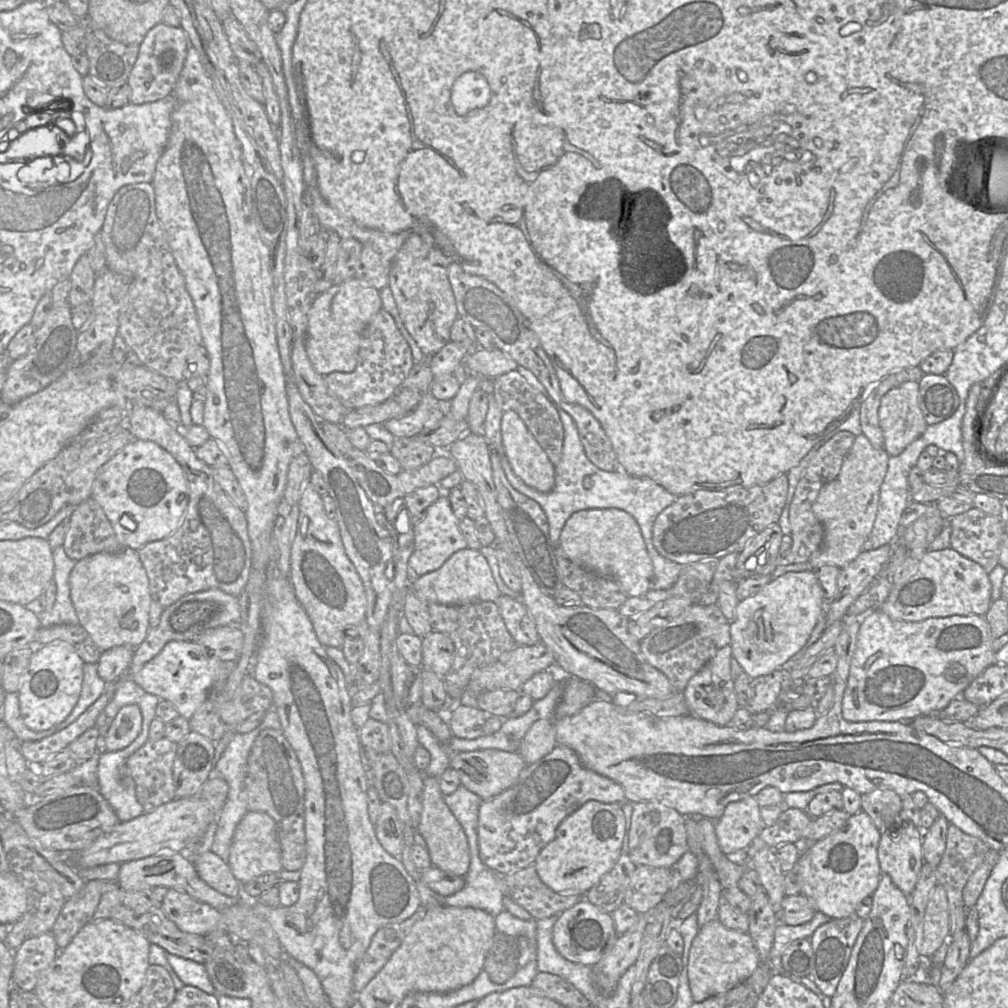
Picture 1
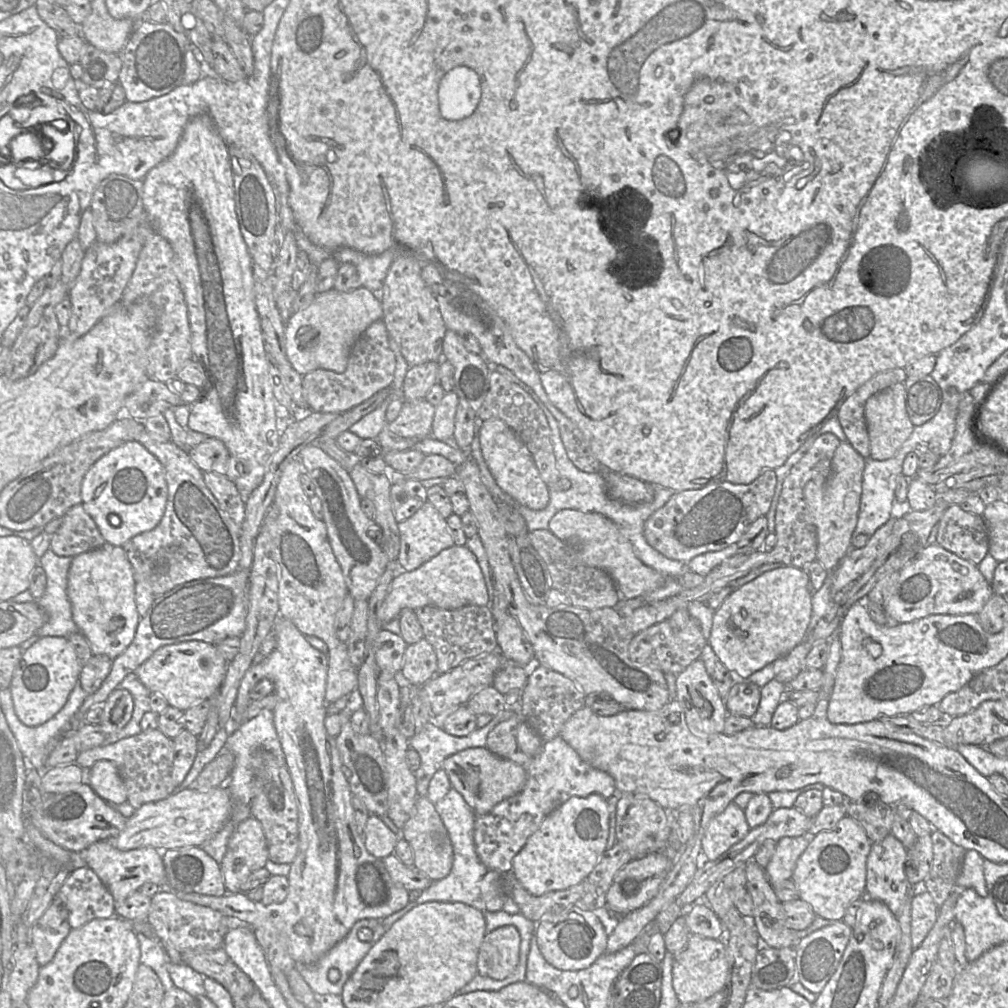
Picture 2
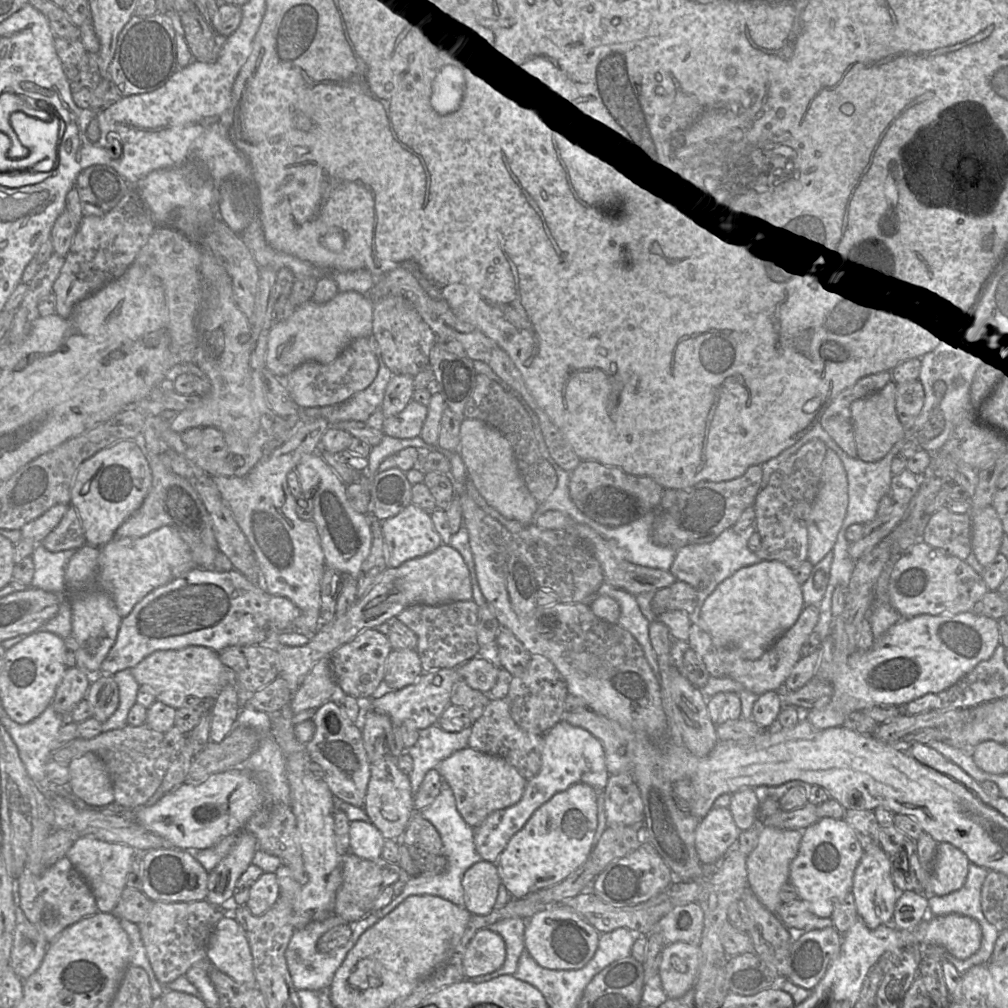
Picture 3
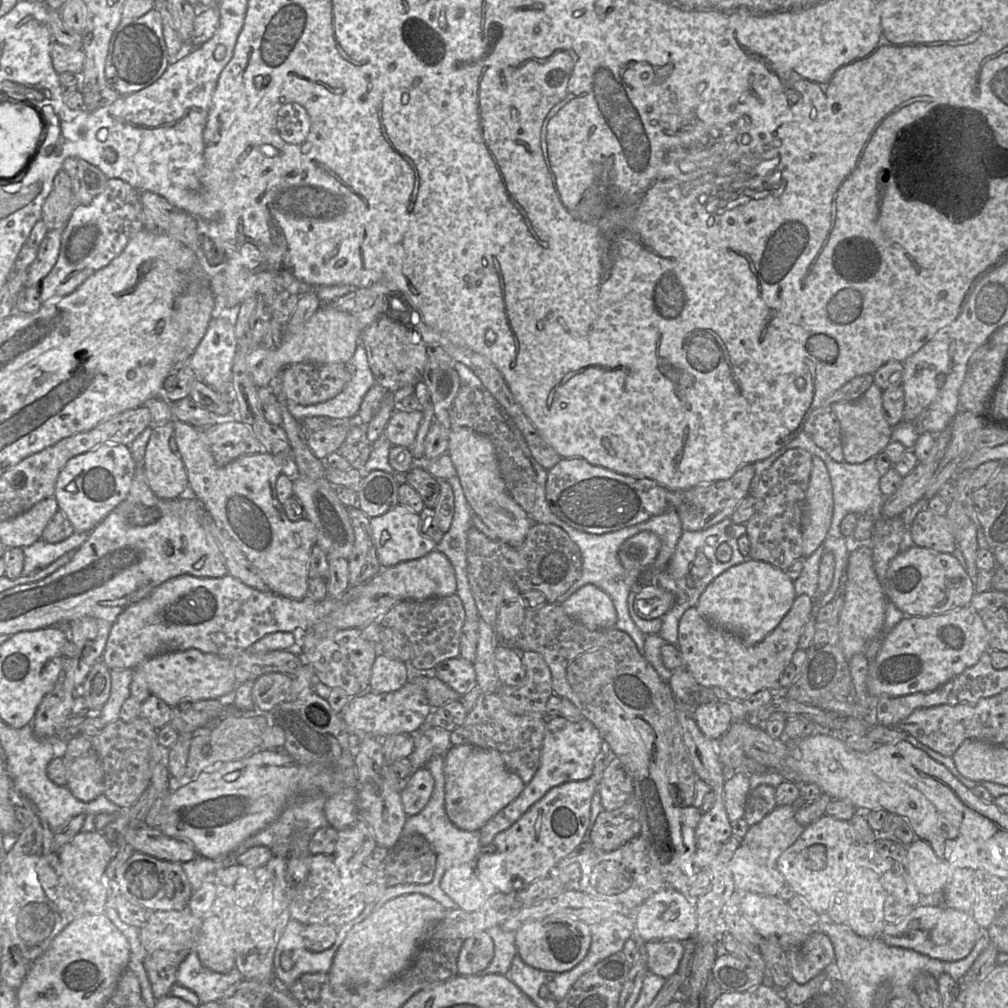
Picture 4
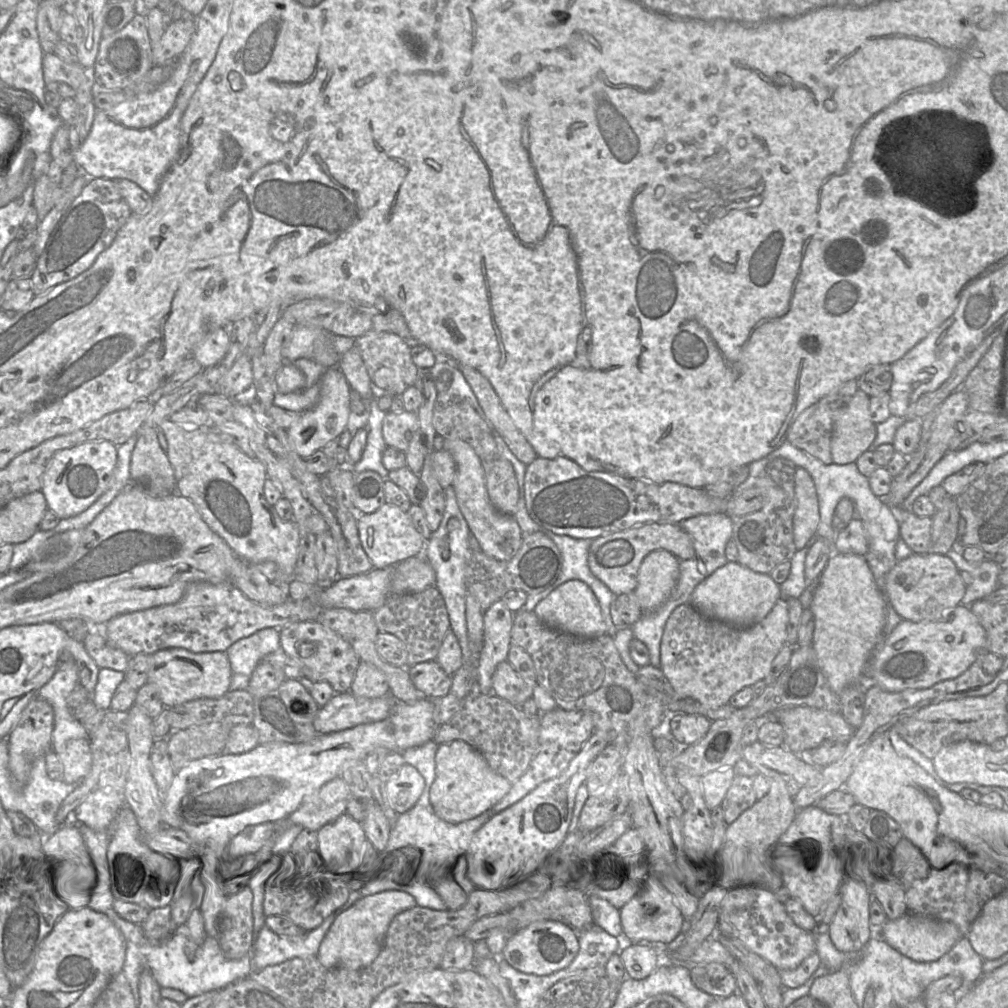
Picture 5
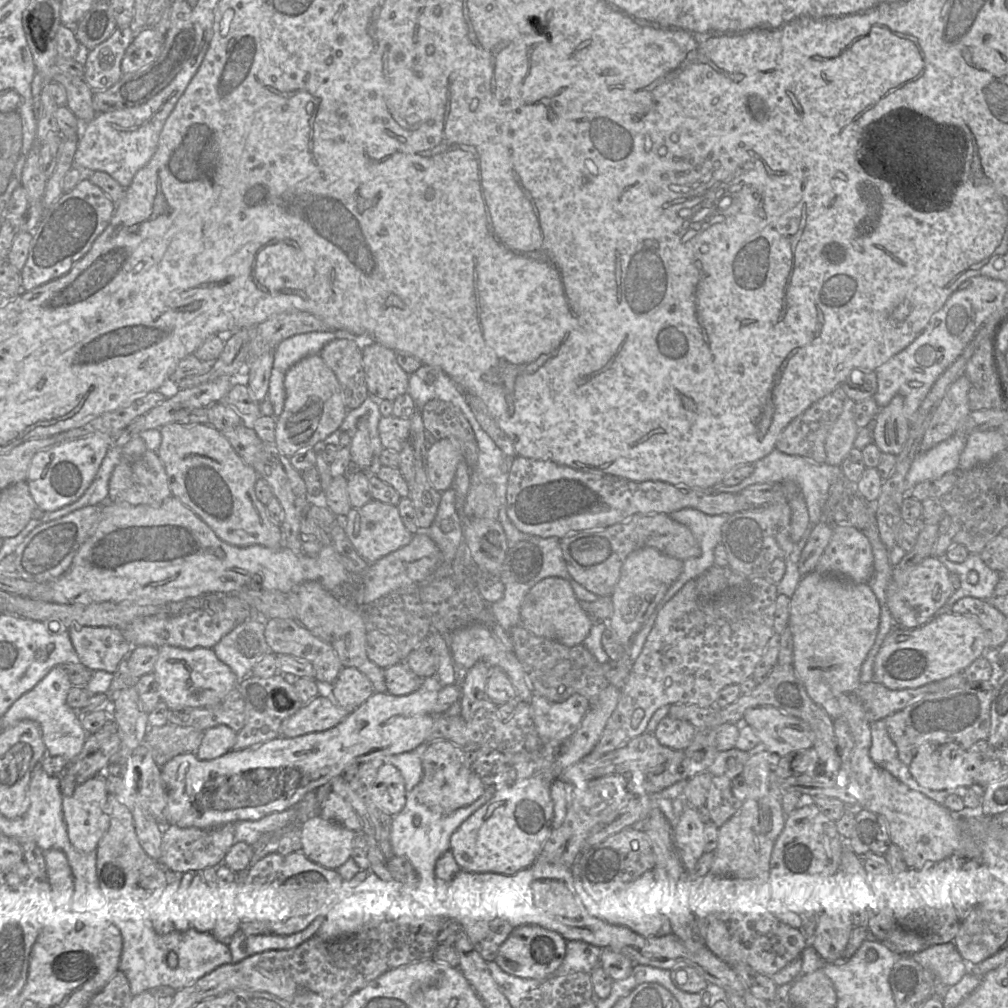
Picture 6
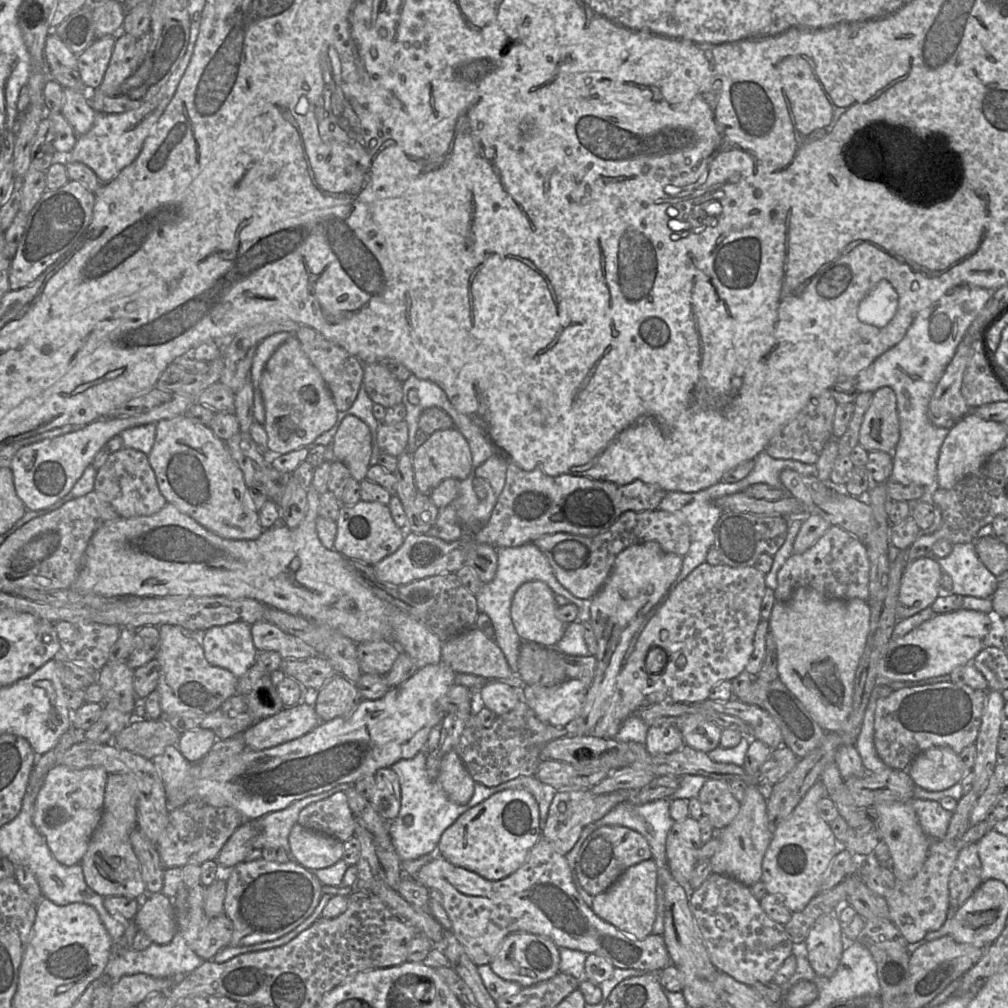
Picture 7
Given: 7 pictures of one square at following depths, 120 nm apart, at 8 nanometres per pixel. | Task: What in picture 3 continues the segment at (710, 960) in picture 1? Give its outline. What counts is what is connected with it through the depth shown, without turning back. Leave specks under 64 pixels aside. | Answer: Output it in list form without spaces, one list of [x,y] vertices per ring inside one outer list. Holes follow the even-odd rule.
[[[684,942],[668,943],[658,969],[662,985],[670,998],[687,995],[693,988],[700,963],[700,950]]]

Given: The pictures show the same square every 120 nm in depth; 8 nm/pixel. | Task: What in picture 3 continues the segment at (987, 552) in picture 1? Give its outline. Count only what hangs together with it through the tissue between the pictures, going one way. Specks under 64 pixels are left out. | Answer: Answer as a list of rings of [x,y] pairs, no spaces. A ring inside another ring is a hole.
[[[943,507],[929,516],[922,541],[963,561],[972,553],[971,516],[956,514]]]

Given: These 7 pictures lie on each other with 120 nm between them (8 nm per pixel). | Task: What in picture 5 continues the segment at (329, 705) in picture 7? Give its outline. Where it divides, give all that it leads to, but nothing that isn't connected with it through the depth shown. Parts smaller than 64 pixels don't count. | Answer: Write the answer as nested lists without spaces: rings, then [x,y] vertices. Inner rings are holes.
[[[360,662],[349,692],[362,698],[379,698],[389,694],[385,674],[372,664]]]

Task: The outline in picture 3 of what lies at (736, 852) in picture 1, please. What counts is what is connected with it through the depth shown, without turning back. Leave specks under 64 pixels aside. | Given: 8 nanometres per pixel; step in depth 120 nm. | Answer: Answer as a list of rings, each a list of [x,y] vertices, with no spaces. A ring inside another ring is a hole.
[[[728,807],[713,808],[699,821],[695,833],[700,863],[707,865],[720,861],[735,844],[741,832]]]

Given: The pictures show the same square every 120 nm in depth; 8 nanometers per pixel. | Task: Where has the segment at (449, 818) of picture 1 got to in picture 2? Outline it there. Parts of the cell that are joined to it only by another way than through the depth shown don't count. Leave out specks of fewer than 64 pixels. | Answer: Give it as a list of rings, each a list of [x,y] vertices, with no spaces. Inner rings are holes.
[[[426,796],[417,797],[411,815],[401,829],[400,838],[406,840],[413,850],[413,866],[427,874],[430,879],[440,880],[450,873],[453,865],[451,840],[435,804]]]

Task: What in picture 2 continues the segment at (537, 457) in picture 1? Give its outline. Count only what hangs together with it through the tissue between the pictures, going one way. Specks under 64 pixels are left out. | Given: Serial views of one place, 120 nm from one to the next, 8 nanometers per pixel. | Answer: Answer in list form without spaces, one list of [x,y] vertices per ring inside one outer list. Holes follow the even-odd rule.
[[[491,418],[481,423],[478,421],[477,436],[483,459],[496,484],[522,506],[532,510],[545,508],[550,497],[549,489],[541,479],[529,450],[513,430],[504,421]]]

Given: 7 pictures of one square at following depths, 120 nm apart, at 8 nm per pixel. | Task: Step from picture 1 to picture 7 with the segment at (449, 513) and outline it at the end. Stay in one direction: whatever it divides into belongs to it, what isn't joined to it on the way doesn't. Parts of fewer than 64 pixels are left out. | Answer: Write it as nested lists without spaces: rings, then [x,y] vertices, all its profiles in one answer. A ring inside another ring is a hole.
[[[360,500],[351,506],[343,505],[336,524],[337,533],[333,549],[347,559],[359,560],[368,565],[375,565],[398,550],[407,533],[396,525],[389,507],[378,502]]]

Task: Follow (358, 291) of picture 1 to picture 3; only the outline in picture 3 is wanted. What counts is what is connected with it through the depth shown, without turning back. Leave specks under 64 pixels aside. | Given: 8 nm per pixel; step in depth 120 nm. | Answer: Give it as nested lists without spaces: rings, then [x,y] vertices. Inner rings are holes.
[[[338,292],[324,303],[303,303],[285,320],[268,331],[266,367],[282,379],[307,361],[333,362],[354,340],[371,334],[374,303],[366,294]]]

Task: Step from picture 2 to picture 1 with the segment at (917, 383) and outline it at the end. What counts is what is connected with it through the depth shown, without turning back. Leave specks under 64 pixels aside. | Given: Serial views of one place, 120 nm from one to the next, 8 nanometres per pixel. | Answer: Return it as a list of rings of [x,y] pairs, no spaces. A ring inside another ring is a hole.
[[[924,374],[918,383],[918,402],[928,425],[940,423],[955,413],[959,397],[945,375]]]

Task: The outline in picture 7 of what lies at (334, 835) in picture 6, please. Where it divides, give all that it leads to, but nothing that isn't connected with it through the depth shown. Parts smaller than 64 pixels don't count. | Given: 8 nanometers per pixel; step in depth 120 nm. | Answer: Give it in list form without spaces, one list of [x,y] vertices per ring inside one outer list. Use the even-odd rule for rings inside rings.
[[[295,824],[289,835],[293,859],[309,870],[330,867],[343,855],[340,840]]]

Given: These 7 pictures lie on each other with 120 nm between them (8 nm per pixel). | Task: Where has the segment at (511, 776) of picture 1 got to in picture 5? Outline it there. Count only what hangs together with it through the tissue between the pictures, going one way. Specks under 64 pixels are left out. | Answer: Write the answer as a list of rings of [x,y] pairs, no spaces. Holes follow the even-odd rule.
[[[454,740],[438,745],[435,754],[435,780],[430,787],[429,802],[442,820],[459,823],[472,819],[500,801],[511,783],[495,773],[480,752],[464,741]]]

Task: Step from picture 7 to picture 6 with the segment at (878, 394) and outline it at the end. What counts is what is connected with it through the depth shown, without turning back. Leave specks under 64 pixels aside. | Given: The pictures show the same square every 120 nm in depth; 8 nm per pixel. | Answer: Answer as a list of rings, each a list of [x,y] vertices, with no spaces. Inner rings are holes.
[[[895,395],[887,406],[880,408],[872,426],[873,444],[884,453],[898,455],[910,431],[910,421],[903,412],[903,396]]]

